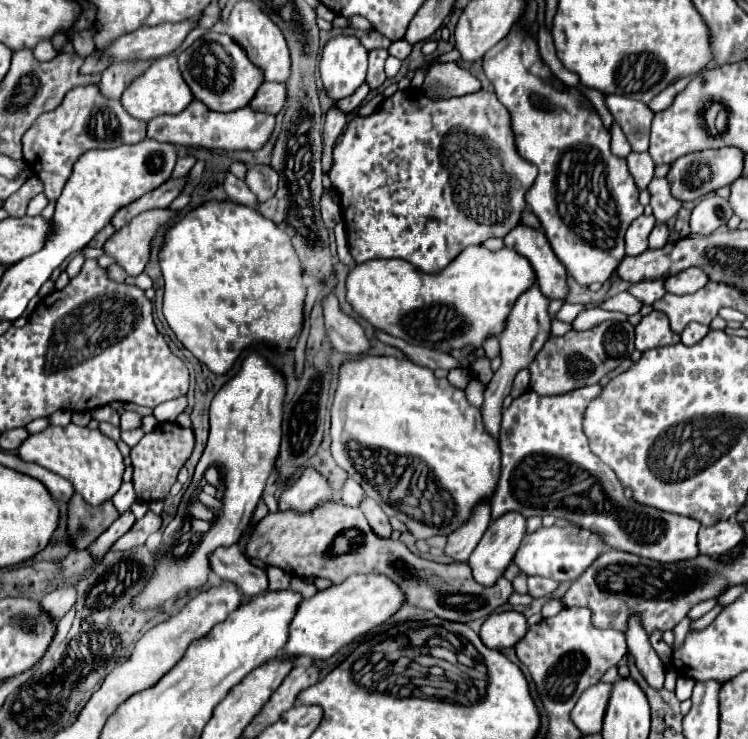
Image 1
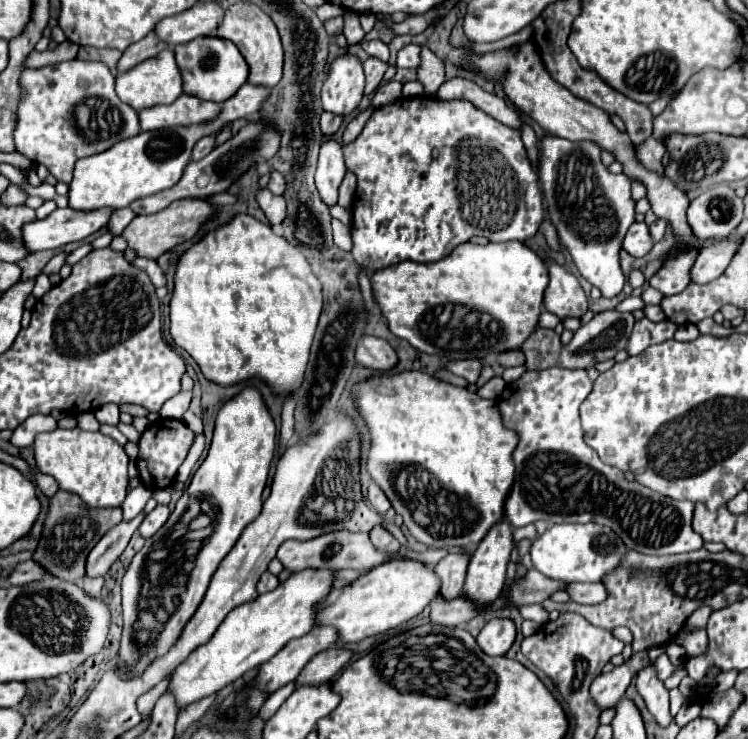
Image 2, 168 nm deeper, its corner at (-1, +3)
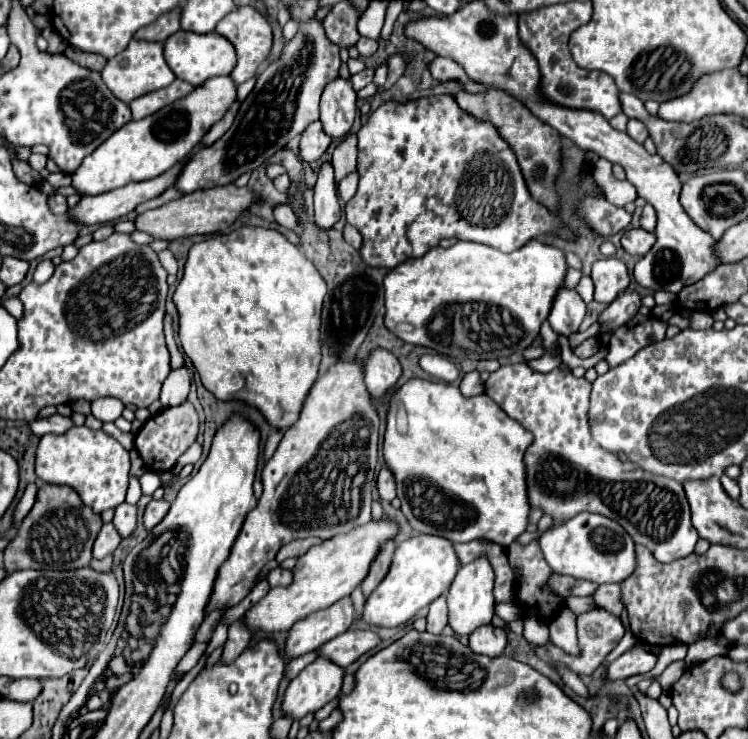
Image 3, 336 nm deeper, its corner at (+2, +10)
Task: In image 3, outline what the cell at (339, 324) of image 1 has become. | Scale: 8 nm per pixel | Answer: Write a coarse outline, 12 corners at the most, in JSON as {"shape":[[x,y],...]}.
{"shape":[[371,350],[363,368],[371,396],[383,396],[401,376],[399,360]]}

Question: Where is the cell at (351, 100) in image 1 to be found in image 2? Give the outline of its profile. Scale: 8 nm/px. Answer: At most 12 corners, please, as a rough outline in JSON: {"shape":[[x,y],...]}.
{"shape":[[332,113],[320,117],[322,135],[332,137],[340,129],[342,117]]}

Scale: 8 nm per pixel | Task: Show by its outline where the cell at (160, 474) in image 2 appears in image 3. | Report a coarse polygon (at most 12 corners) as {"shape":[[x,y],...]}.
{"shape":[[193,404],[165,408],[135,436],[145,468],[169,472],[195,442]]}

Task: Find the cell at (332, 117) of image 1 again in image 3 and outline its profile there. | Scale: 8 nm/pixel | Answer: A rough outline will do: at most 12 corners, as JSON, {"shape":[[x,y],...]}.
{"shape":[[323,162],[315,184],[315,222],[331,228],[341,216],[333,164]]}

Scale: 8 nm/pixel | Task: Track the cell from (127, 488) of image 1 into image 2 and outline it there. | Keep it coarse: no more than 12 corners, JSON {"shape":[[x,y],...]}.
{"shape":[[144,485],[130,489],[122,503],[124,521],[144,509],[152,491]]}

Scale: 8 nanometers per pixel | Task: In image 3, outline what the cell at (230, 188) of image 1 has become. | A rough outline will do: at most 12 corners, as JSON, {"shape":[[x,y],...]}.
{"shape":[[289,202],[273,206],[275,222],[295,228],[295,214]]}

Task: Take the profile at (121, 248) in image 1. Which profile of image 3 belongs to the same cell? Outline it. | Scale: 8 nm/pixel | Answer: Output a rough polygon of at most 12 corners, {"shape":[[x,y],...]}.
{"shape":[[233,184],[195,190],[135,218],[155,240],[229,228],[255,200]]}

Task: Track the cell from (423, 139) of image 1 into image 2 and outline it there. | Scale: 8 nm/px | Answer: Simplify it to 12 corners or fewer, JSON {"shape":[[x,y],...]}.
{"shape":[[400,97],[344,145],[352,257],[438,261],[544,219],[520,133]]}

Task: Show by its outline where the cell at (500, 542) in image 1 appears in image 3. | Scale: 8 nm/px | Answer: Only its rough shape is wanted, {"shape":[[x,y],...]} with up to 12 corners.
{"shape":[[487,556],[459,568],[447,592],[457,636],[491,622],[495,574]]}

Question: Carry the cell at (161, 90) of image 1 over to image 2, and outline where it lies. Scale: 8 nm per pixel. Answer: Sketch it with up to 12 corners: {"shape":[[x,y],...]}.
{"shape":[[164,49],[116,77],[136,111],[182,93],[174,51]]}

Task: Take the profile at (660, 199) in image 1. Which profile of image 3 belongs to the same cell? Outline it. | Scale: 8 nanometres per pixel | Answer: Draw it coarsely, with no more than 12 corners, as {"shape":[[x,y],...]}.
{"shape":[[629,120],[627,134],[643,144],[649,138],[647,128],[639,120]]}

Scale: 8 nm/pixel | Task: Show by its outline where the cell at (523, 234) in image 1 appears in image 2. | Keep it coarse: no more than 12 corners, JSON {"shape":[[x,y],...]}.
{"shape":[[548,261],[546,311],[582,317],[588,297],[578,279]]}

